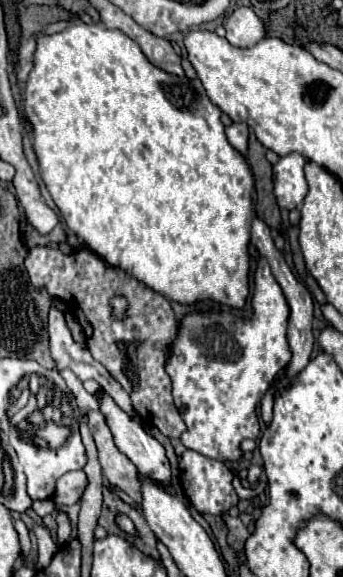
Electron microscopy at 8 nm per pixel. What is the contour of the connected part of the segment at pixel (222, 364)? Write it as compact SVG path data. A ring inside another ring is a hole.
M261 258L255 270L251 320L239 320L225 312L209 310L205 314L189 314L179 324L167 372L173 380L175 406L187 426L181 442L189 450L223 462L241 458L241 440L255 440L261 430L255 406L265 396L275 376L287 366L289 358L287 300L267 260ZM243 392L247 392L247 396L243 396Z

